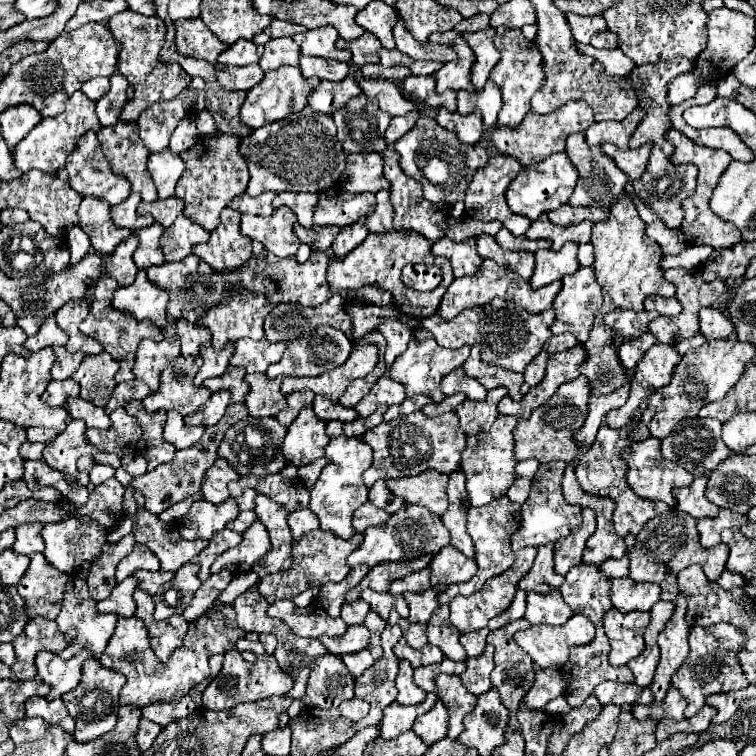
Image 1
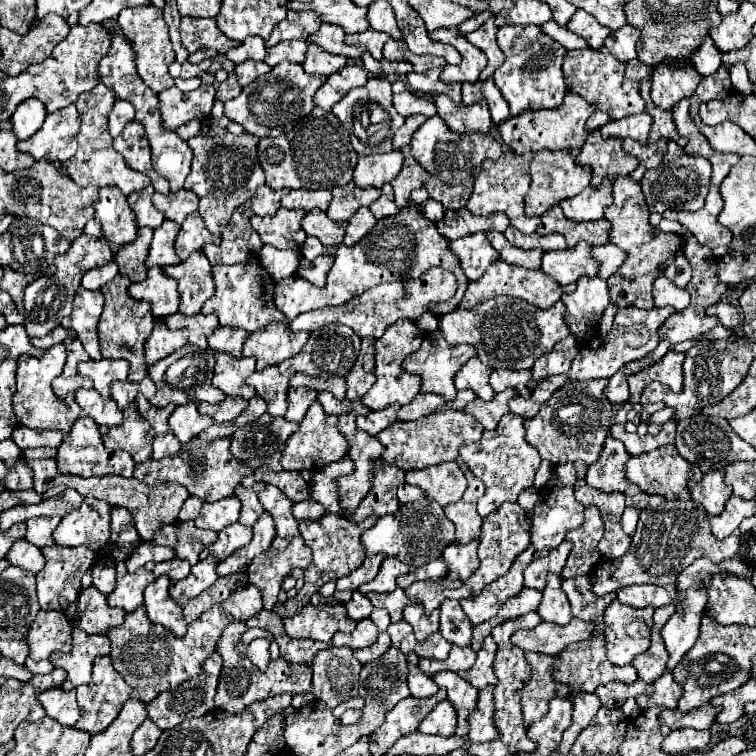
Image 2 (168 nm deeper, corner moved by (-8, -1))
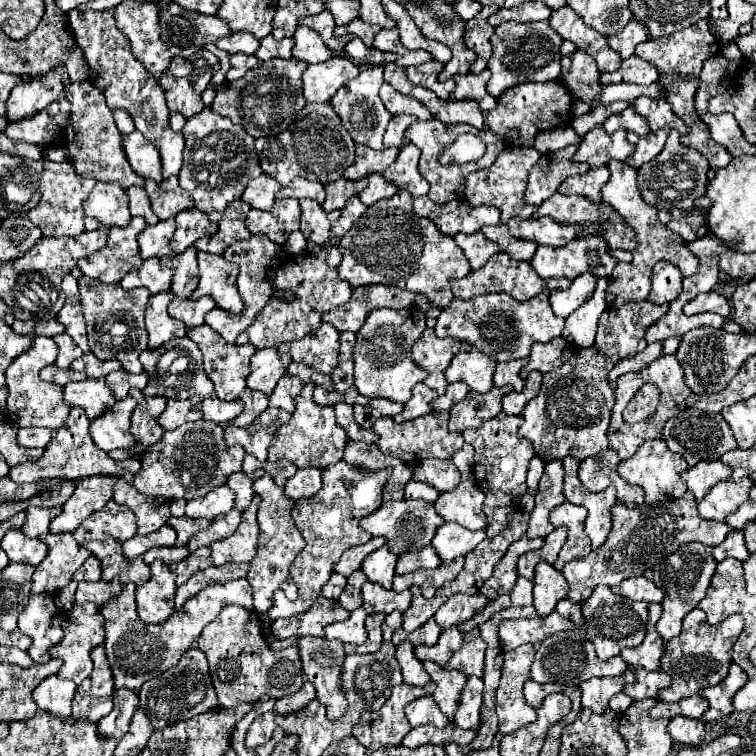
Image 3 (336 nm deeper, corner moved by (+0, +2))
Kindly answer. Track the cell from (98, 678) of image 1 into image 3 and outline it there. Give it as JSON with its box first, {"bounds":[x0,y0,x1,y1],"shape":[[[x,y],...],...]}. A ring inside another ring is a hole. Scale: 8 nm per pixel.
{"bounds":[72,645,114,723],"shape":[[[104,645],[94,647],[92,661],[94,661],[94,669],[90,677],[76,689],[72,715],[74,719],[96,723],[112,711],[114,681],[112,681],[112,671],[110,671],[106,653],[104,653]]]}

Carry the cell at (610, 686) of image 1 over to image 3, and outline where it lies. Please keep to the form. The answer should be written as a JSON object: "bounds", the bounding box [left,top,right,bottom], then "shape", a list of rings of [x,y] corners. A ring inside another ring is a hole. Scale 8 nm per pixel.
{"bounds":[580,669,634,711],"shape":[[[626,669],[624,675],[620,677],[594,677],[586,683],[580,685],[580,691],[582,691],[582,707],[588,707],[592,711],[606,711],[608,707],[608,701],[622,691],[622,687],[626,683],[634,683],[634,671],[632,669]]]}

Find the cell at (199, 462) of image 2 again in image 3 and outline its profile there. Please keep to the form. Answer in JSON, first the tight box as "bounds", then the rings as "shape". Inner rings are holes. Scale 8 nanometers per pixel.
{"bounds":[134,421,244,499],"shape":[[[210,421],[184,423],[174,431],[164,431],[162,439],[148,447],[140,457],[140,471],[134,475],[134,487],[148,497],[162,499],[196,499],[226,483],[230,473],[242,467],[244,449],[224,443],[224,429]]]}

